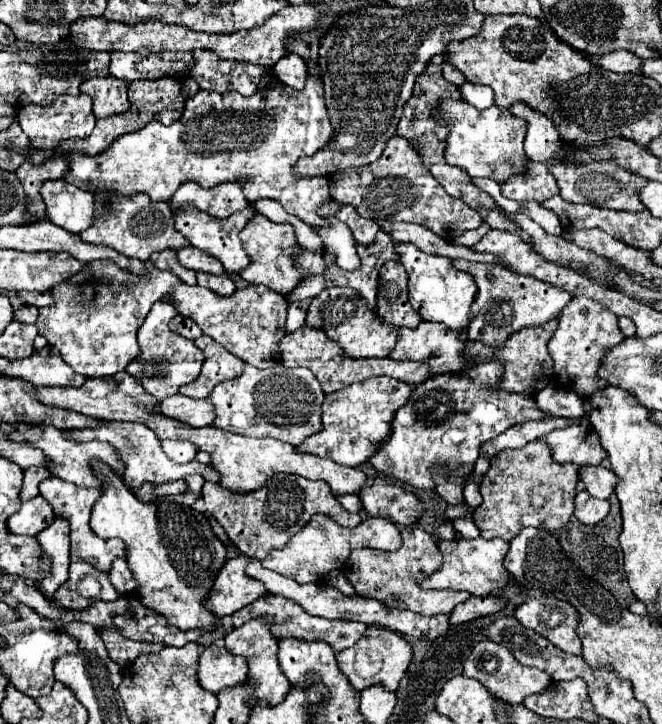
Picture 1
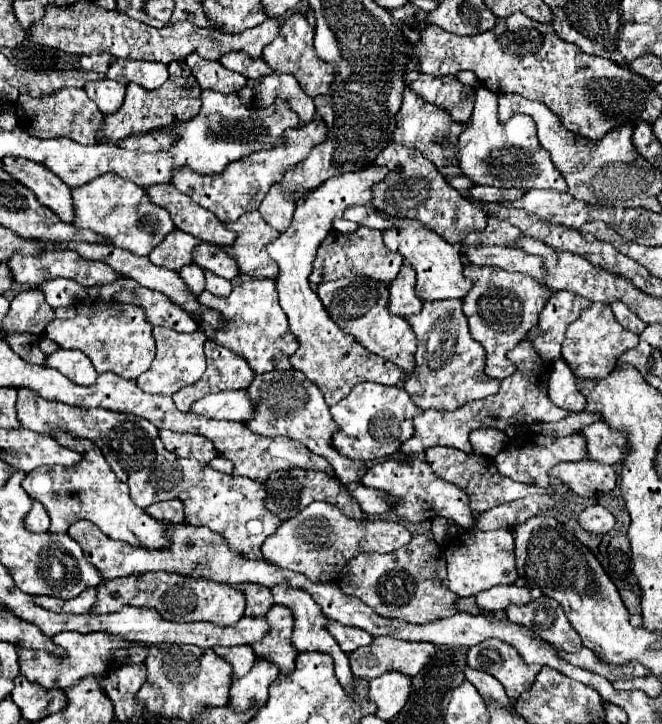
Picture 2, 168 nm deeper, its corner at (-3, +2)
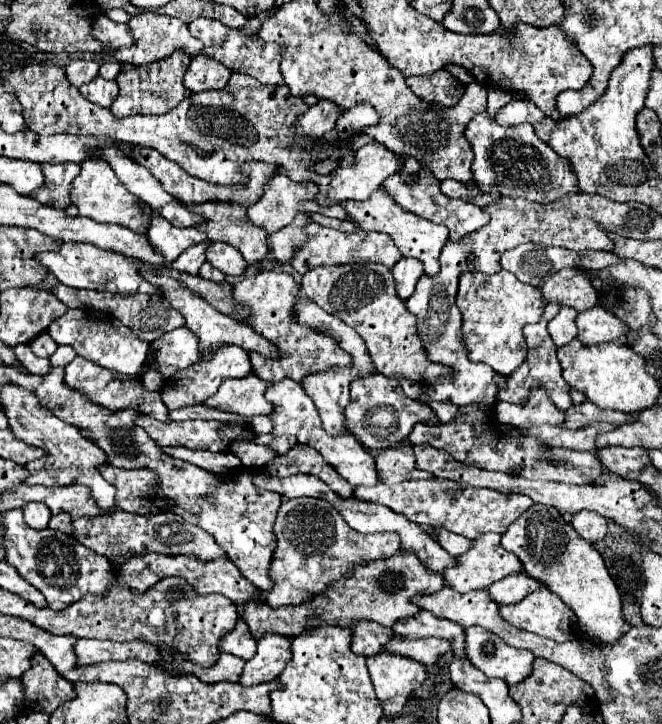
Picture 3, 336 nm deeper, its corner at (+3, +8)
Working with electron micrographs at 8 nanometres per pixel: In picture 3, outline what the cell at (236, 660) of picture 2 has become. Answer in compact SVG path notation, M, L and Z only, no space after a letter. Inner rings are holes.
M239 620L235 624L235 628L229 634L225 634L225 638L221 638L219 650L227 652L227 654L233 654L233 656L239 656L243 660L249 660L255 654L255 644L257 642L251 638L249 630L245 628L245 622Z

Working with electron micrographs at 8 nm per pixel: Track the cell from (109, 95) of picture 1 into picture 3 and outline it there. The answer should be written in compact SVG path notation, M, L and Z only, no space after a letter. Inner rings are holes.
M97 76L93 82L83 84L79 90L81 90L81 94L83 94L89 102L99 104L99 106L103 106L103 108L109 108L109 106L113 104L113 100L117 98L117 92L119 92L115 80L105 80L105 78L101 78L101 76Z

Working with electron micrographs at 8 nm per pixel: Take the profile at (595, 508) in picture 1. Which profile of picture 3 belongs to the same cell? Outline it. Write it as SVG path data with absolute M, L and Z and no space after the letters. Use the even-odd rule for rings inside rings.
M581 510L573 516L573 528L577 530L577 534L581 538L585 538L587 542L597 542L607 534L607 518L603 518L601 514L593 514L589 510Z

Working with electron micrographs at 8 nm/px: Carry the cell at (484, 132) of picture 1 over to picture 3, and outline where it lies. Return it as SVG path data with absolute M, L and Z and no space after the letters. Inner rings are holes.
M479 112L465 128L465 138L475 152L475 160L471 166L473 182L483 192L499 190L503 196L523 196L533 202L553 202L559 200L563 194L577 190L577 178L571 172L565 158L553 154L553 150L541 142L529 124L517 126L499 126L489 112Z

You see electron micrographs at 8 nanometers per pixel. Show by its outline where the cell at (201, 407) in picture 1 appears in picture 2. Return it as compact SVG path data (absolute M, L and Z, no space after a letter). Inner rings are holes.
M245 390L235 392L219 392L205 396L193 404L193 412L207 416L207 418L221 418L221 420L237 420L245 422L251 420L255 414L255 406Z

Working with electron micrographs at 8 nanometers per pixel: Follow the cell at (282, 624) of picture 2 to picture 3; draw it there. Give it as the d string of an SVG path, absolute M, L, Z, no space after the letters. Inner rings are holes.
M319 498L285 500L277 512L273 530L277 538L277 548L273 552L269 574L273 576L275 586L265 596L265 602L273 608L311 600L315 594L325 590L329 582L351 574L353 564L389 558L399 550L401 544L401 538L397 538L397 534L393 532L361 534L349 528L343 522L341 514L329 502Z

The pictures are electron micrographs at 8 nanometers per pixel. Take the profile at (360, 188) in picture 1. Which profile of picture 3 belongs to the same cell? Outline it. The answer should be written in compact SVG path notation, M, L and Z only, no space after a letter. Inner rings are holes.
M399 154L401 158L401 170L397 170L397 174L391 174L385 182L383 188L385 192L407 212L413 212L429 222L435 224L445 224L449 228L449 240L457 242L463 236L471 234L473 230L479 230L481 226L485 226L489 222L489 214L485 210L481 210L479 206L475 206L469 200L457 200L457 198L449 198L445 194L441 194L441 182L437 178L433 178L431 170L423 164L417 162L415 158L409 158L405 154Z

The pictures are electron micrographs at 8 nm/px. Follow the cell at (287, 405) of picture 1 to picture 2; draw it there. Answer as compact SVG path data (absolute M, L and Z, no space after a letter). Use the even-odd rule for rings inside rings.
M287 370L287 372L269 372L263 376L257 376L253 384L247 388L247 394L251 396L257 414L251 418L251 422L245 422L247 428L253 428L253 432L263 436L287 436L291 440L297 440L305 444L311 452L323 456L335 470L335 476L343 484L361 484L363 474L367 474L367 464L359 460L349 460L347 456L339 454L333 446L333 436L339 432L337 422L331 418L329 406L323 400L323 394L315 384L311 384L303 372L299 370Z

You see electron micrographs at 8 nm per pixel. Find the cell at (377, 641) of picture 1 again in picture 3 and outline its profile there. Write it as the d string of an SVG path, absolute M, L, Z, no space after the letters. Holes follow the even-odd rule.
M391 638L379 652L393 652L393 654L401 654L405 658L413 658L425 666L435 664L439 660L439 656L443 656L447 650L451 650L449 646L451 642L443 640L443 638Z

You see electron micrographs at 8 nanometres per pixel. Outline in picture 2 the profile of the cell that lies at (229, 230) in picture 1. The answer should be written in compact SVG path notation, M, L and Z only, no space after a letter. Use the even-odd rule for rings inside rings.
M155 184L145 190L153 204L165 208L175 222L175 228L187 232L203 242L217 246L229 246L235 240L235 232L227 230L223 222L215 218L209 210L195 204L189 196L181 194L171 184Z

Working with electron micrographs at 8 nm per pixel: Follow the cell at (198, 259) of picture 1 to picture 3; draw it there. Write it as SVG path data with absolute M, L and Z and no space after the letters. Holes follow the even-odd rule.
M211 242L207 246L207 262L221 270L227 276L241 276L247 268L247 262L243 260L241 252L237 252L233 246L225 244L225 242Z

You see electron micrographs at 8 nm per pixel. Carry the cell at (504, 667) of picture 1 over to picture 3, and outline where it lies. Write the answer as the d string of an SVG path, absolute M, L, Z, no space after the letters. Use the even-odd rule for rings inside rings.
M479 626L467 628L465 636L469 662L487 676L501 678L507 682L507 686L513 686L531 674L535 660L531 652L505 646L497 634L489 634L489 630Z

